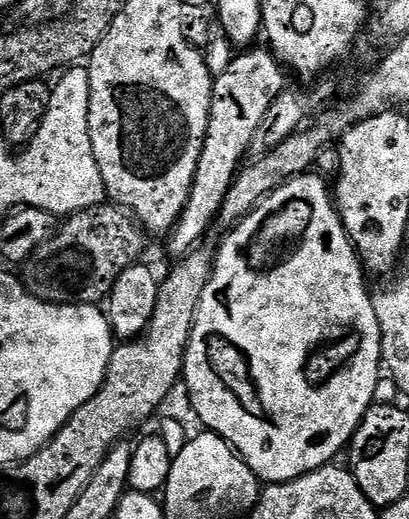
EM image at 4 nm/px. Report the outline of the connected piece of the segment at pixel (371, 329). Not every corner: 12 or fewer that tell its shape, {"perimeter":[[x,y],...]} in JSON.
{"perimeter":[[313,173],[215,252],[192,407],[265,484],[327,467],[382,376]]}

